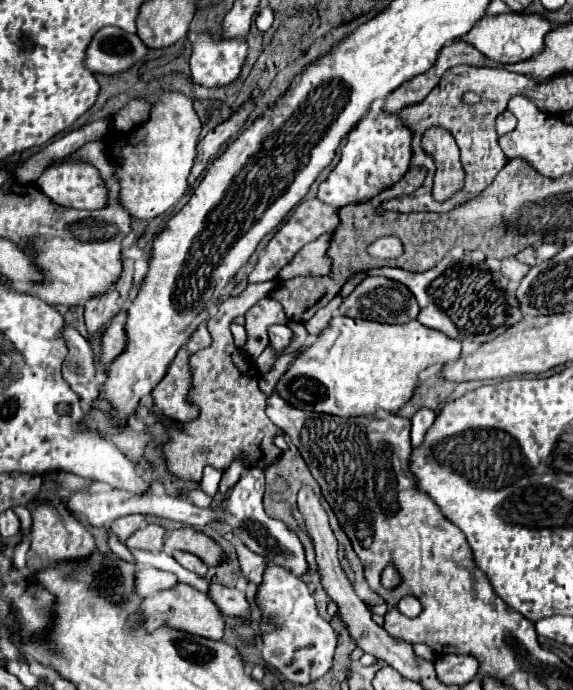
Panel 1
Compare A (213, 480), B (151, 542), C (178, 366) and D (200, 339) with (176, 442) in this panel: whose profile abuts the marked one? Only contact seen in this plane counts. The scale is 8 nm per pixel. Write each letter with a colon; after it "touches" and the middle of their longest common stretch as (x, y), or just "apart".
A: touches (209, 466)
B: apart
C: touches (190, 392)
D: touches (211, 338)

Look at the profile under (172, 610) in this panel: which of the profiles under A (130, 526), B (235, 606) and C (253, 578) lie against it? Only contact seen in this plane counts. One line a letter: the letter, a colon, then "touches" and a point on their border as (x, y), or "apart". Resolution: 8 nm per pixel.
A: apart
B: touches (214, 602)
C: apart

